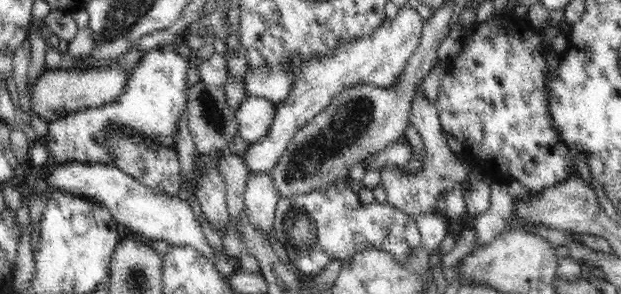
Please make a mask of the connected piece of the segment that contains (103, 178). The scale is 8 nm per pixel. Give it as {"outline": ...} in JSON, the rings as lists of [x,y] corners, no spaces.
{"outline":[[[64,163],[58,165],[56,170],[46,183],[39,186],[49,190],[49,195],[54,191],[63,191],[71,195],[88,197],[98,201],[109,209],[112,218],[119,226],[125,225],[127,231],[131,231],[140,237],[150,240],[164,241],[171,246],[189,246],[204,254],[218,271],[225,276],[231,276],[234,269],[240,269],[240,260],[232,260],[226,256],[226,252],[213,249],[203,233],[202,225],[196,221],[196,215],[192,207],[181,197],[158,194],[145,185],[134,180],[134,177],[126,175],[118,166],[102,165],[100,163]]]}

